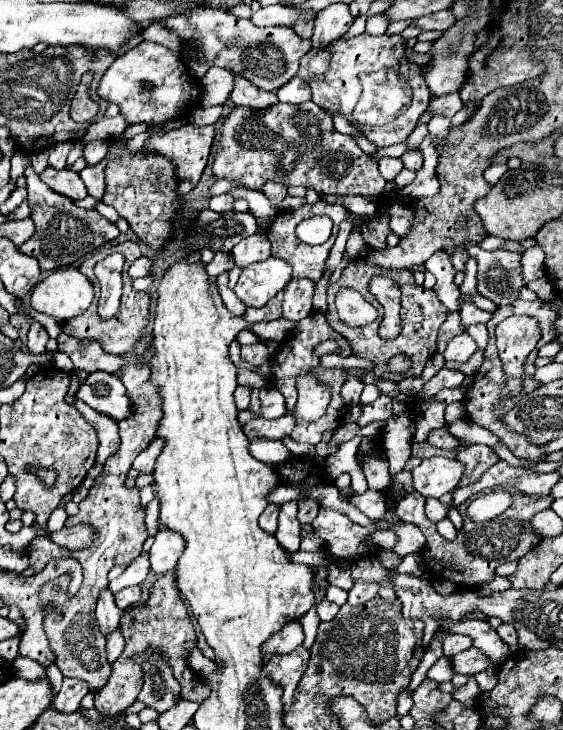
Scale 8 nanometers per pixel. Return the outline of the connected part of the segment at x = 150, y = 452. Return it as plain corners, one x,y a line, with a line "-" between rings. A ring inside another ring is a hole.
153,440
135,460
133,460
133,468
139,472
139,474
151,474
153,472
153,464
155,464
155,458
157,454
161,452
161,446
163,446
163,440

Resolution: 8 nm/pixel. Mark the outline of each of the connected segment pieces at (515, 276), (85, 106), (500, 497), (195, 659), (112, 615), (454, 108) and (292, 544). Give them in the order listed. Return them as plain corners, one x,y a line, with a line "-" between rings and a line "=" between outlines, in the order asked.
479,246
467,248
469,256
475,256
479,262
479,272
477,272
477,290
481,296
489,298
495,306
507,306
517,300
517,294
523,286
521,282
521,254
519,252
507,252
507,250
493,250
485,252
=
89,72
81,78
79,88
77,88
77,94
75,94
73,102
71,102
71,118
75,122
93,120
95,114
97,114
97,102
91,100
89,94
87,94
87,88
91,84
91,78
93,78
93,74
89,74
=
493,490
489,494
483,494
475,500
471,500
469,508
467,508
467,516
475,522
485,522
485,520
493,520
495,516
499,516
501,512
505,512
505,506
511,502
509,492
505,490
=
193,648
193,652
189,654
189,666
191,666
197,674
201,674
201,676
213,674
213,672
217,670
217,664
213,664
213,660
205,658
199,648
=
103,590
97,602
97,624
101,628
103,636
109,636
113,630
119,628
119,618
121,618
121,610
115,604
115,598
109,590
=
453,92
453,94
447,94
447,96
441,96
441,98
433,98
431,102
429,102
429,114
431,116
449,116
449,118
453,118
459,110
463,108
463,102
461,102
461,98
459,98
459,94
457,92
=
285,502
279,514
279,526
275,538
287,552
297,552
301,542
301,524
297,520
297,502

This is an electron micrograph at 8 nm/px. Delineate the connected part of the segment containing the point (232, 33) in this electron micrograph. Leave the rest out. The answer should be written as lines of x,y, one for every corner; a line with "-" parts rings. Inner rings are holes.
187,8
159,20
161,26
185,40
195,40
209,66
227,68
259,86
261,90
277,90
287,84
299,68
299,58
311,50
311,42
295,34
287,26
259,28
251,20
235,18
219,8

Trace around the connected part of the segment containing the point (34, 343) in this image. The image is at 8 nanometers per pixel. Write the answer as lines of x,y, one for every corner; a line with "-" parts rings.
19,308
17,314
29,318
29,336
27,336
27,338
29,338
29,340
27,340
27,348
29,348
29,352
33,352
33,354
43,354
43,352
45,352
45,344
47,344
47,340
49,340
45,328
43,328
37,320
33,320
25,310

